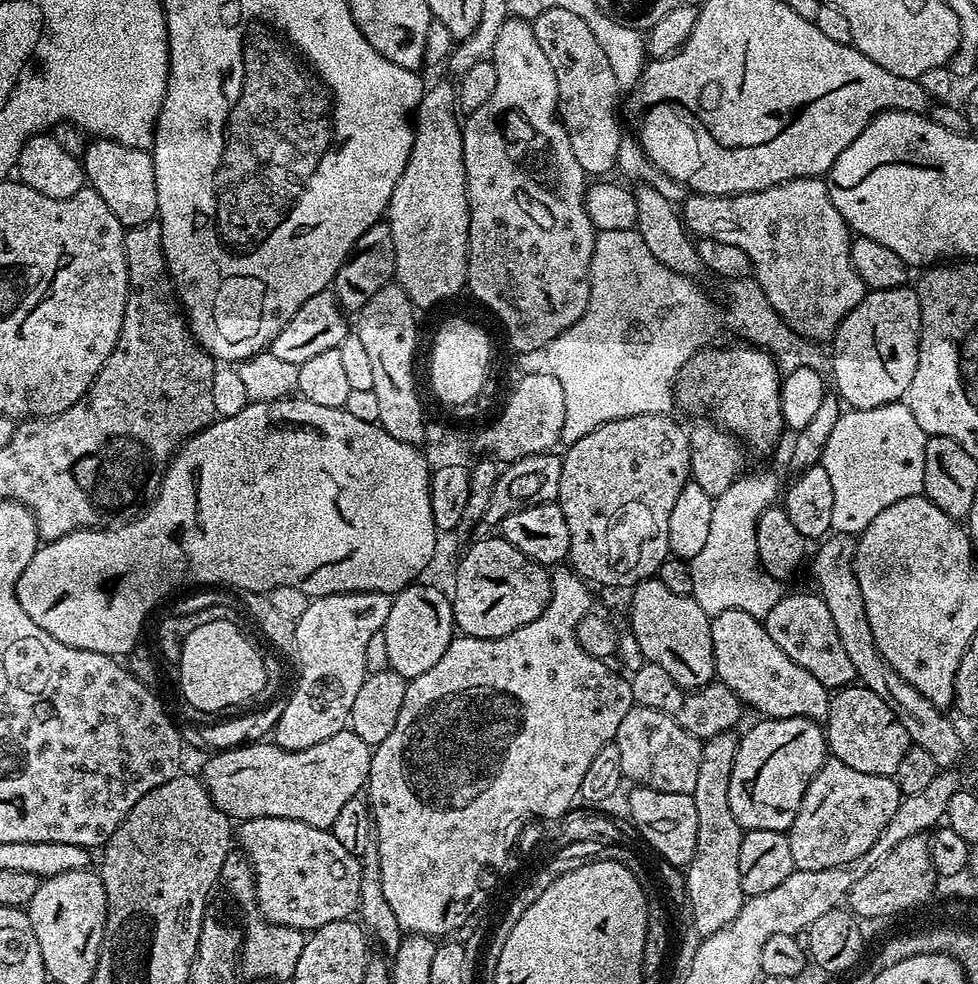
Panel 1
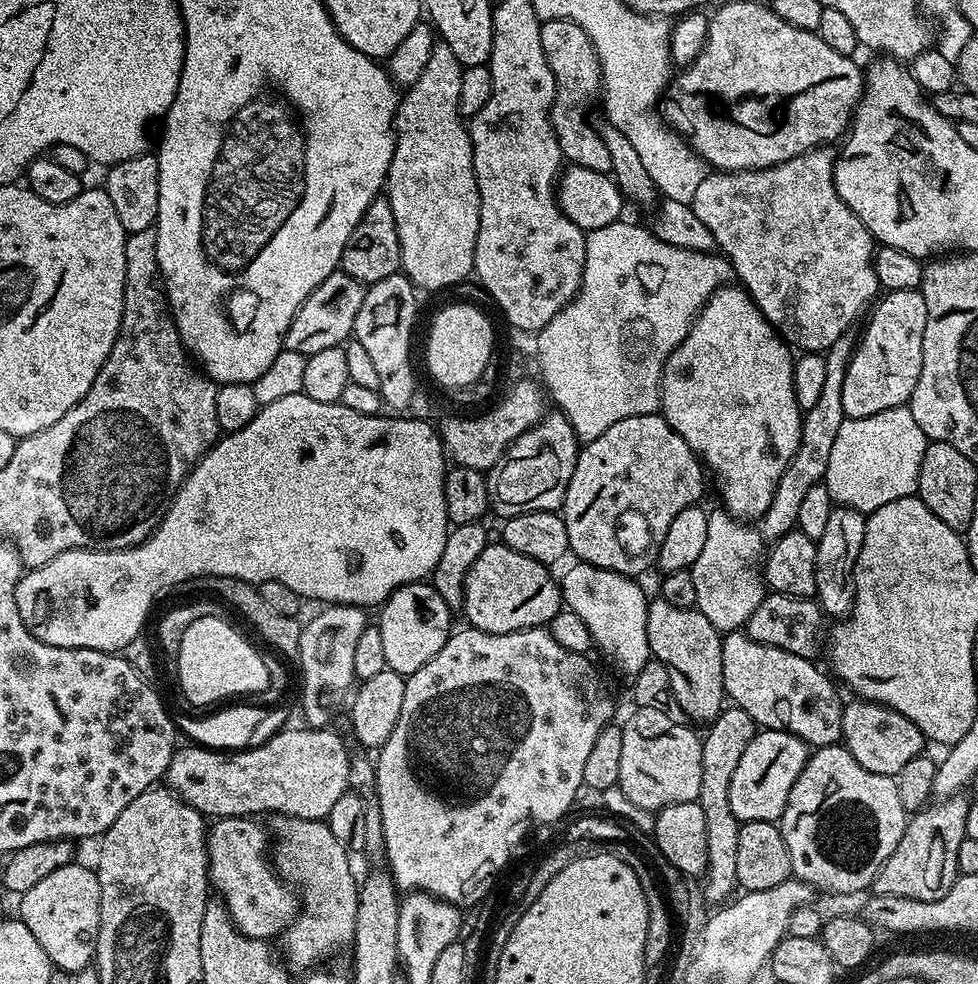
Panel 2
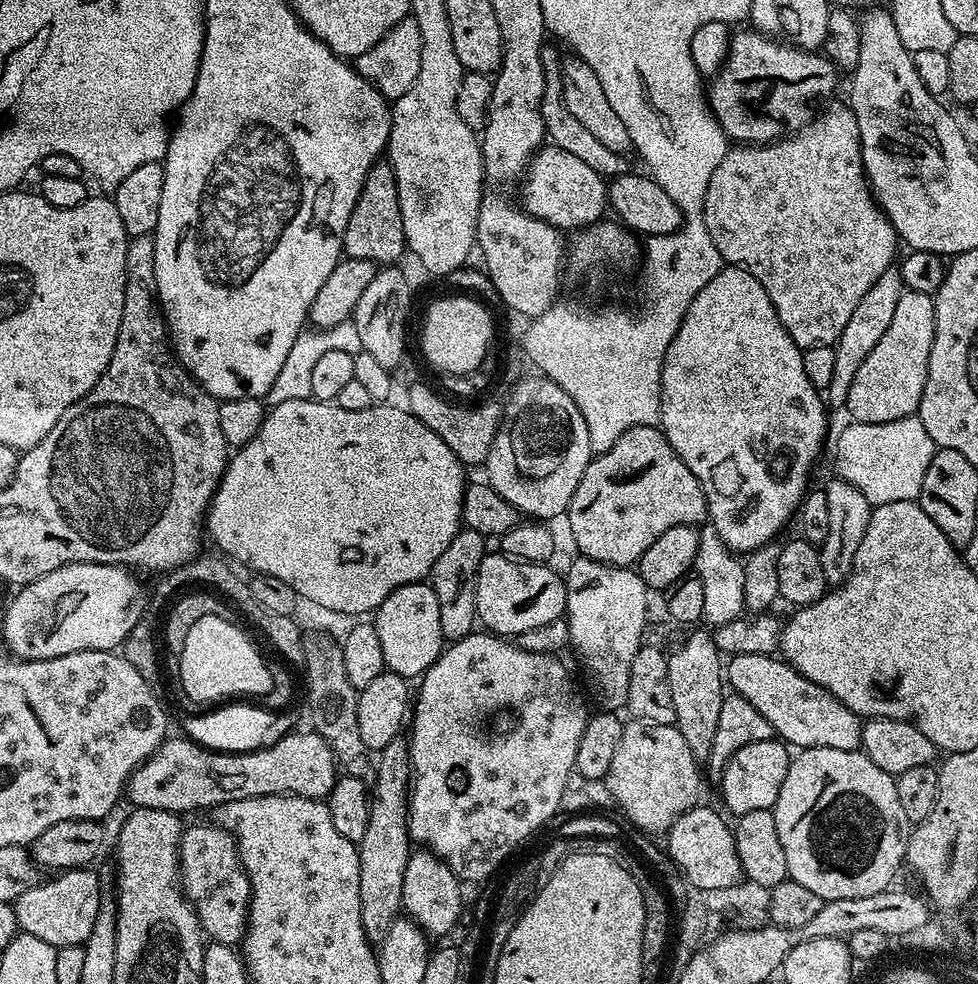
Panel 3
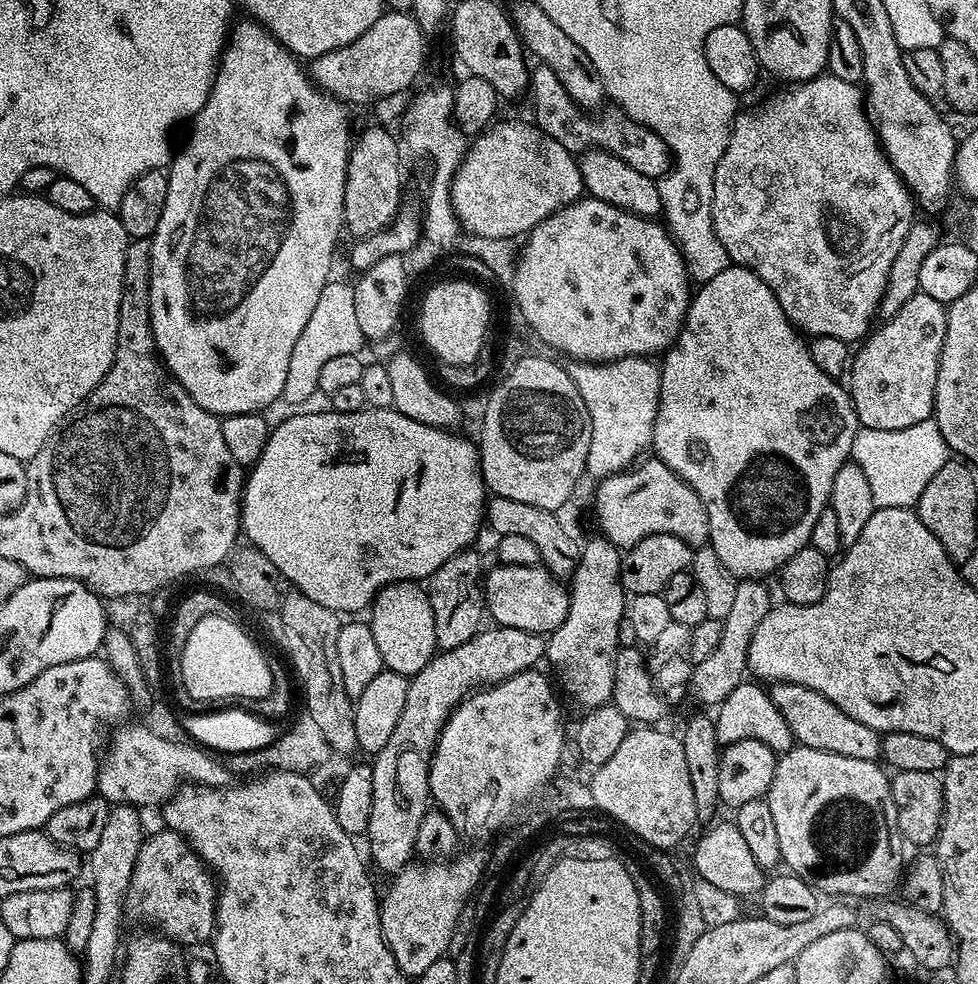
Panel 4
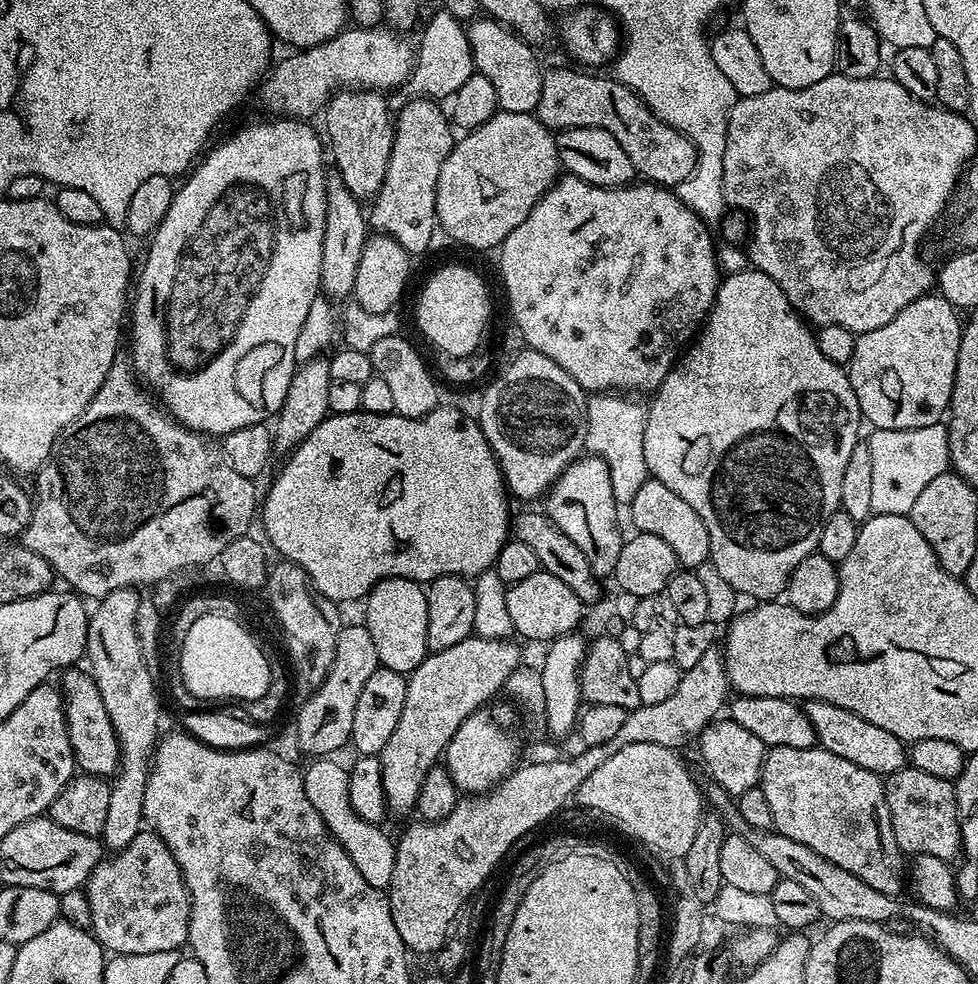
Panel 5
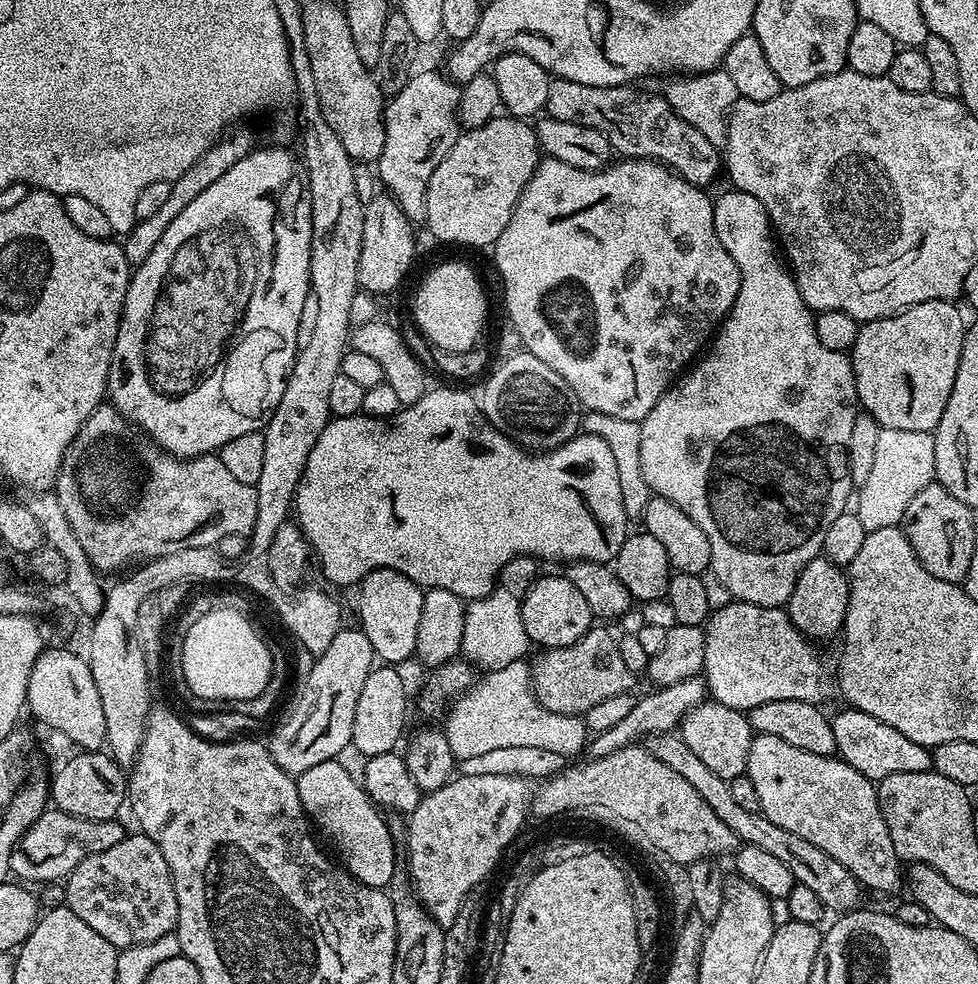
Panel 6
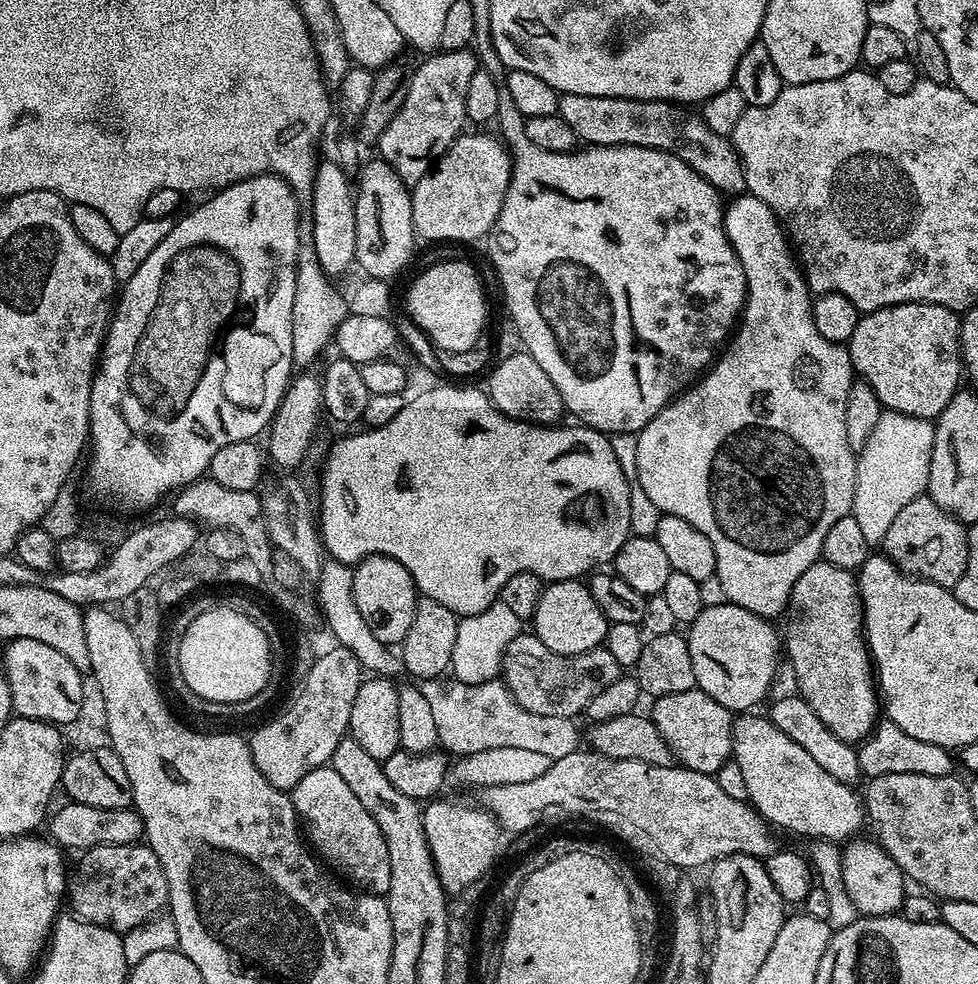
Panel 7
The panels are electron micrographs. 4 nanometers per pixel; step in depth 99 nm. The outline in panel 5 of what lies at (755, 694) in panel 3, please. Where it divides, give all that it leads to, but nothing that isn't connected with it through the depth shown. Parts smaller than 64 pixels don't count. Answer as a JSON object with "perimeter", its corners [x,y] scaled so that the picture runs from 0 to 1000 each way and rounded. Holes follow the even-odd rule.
{"perimeter":[[[824,711],[820,718],[834,743],[835,757],[849,766],[857,766],[857,770],[865,770],[865,774],[873,774],[873,778],[881,778],[881,783],[890,783],[901,791],[925,779],[925,753],[910,746],[910,742],[902,742],[902,738],[894,738],[894,734],[885,734],[885,730],[877,730],[877,726],[849,713]]]}

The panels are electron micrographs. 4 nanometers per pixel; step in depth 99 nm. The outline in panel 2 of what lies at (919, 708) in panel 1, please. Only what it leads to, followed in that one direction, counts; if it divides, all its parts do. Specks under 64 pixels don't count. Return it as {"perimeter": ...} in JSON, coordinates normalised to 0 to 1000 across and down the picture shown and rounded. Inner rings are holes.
{"perimeter":[[[862,514],[852,515],[849,527],[845,529],[845,540],[840,547],[834,550],[834,605],[839,618],[843,620],[844,627],[863,628],[870,622],[875,607],[875,592],[873,591],[873,579],[877,571],[877,563],[881,559],[881,547],[885,543],[884,521],[864,516]]]}

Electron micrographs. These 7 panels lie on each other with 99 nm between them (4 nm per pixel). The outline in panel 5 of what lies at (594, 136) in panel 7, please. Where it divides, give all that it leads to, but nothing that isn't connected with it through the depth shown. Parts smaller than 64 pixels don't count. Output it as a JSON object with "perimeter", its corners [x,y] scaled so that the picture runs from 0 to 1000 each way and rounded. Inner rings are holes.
{"perimeter":[[[564,69],[555,74],[552,78],[552,99],[546,108],[546,117],[554,123],[559,130],[572,132],[574,130],[590,130],[591,128],[607,128],[616,132],[624,132],[628,140],[636,147],[636,152],[640,152],[640,161],[648,165],[651,176],[660,184],[677,187],[680,191],[690,192],[692,187],[708,180],[708,174],[712,172],[712,149],[701,136],[689,132],[677,120],[673,120],[658,106],[657,100],[645,93],[639,85],[635,85],[629,79],[621,81],[618,77],[600,77],[600,72],[585,69]]]}

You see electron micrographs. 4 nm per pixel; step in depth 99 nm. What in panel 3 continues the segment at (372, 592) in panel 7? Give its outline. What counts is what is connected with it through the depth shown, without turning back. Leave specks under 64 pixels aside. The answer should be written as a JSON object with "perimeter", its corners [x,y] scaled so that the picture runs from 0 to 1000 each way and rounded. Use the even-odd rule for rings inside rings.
{"perimeter":[[[438,591],[412,593],[410,598],[404,598],[384,619],[382,633],[387,652],[391,652],[394,680],[414,689],[433,687],[456,658],[448,610]]]}

